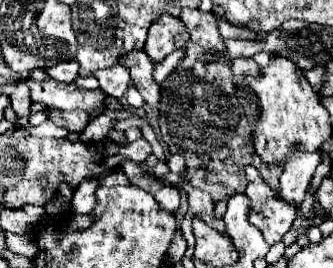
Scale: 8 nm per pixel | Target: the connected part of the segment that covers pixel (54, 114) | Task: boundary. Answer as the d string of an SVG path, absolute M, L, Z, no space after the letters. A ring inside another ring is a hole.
M46 108L46 116L56 124L70 132L82 132L88 124L88 114L84 110L60 110L60 108Z

